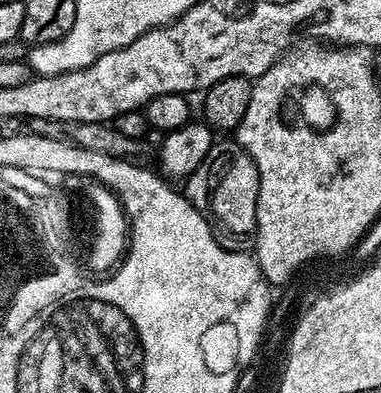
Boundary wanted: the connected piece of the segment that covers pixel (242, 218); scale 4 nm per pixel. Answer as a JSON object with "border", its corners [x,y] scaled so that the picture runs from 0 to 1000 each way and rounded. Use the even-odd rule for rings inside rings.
{"border":[[[614,356],[564,359],[546,397],[525,407],[525,427],[514,427],[514,438],[486,455],[483,473],[488,506],[520,532],[525,550],[535,550],[556,601],[591,636],[643,639],[646,623],[654,628],[669,613],[682,448],[675,445],[661,397],[640,374]]]}

